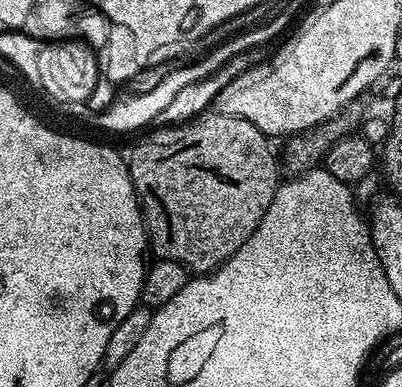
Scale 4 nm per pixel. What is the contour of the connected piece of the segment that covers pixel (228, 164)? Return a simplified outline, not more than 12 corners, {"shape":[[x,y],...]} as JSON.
{"shape":[[205,111],[128,153],[149,248],[213,273],[280,184],[271,138]]}

